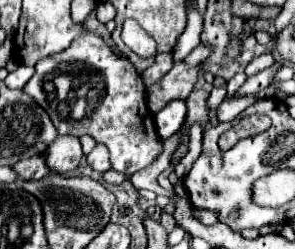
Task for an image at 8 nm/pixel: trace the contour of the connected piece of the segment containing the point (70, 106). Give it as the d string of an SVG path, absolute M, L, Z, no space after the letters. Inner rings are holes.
M82 35L62 53L38 61L34 69L36 73L26 83L24 91L50 115L60 135L94 137L96 143L108 147L112 169L126 177L148 167L160 155L164 141L158 137L154 115L150 115L146 105L146 87L142 77L128 59L116 57L104 39ZM62 75L70 79L70 87L56 87L56 81Z

